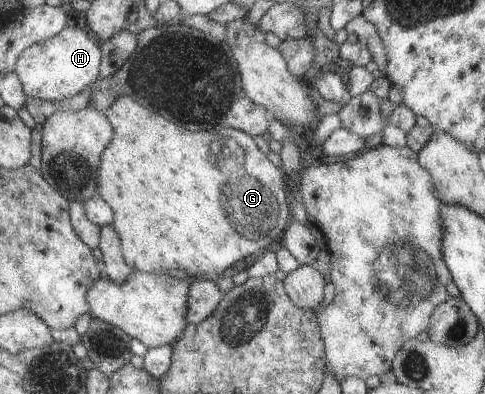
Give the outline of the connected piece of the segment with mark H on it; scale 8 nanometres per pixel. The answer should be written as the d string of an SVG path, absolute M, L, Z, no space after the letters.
M77 25L66 26L53 40L27 48L18 60L16 72L21 76L30 98L53 102L73 98L102 77L105 60L102 45L99 37L91 30Z

